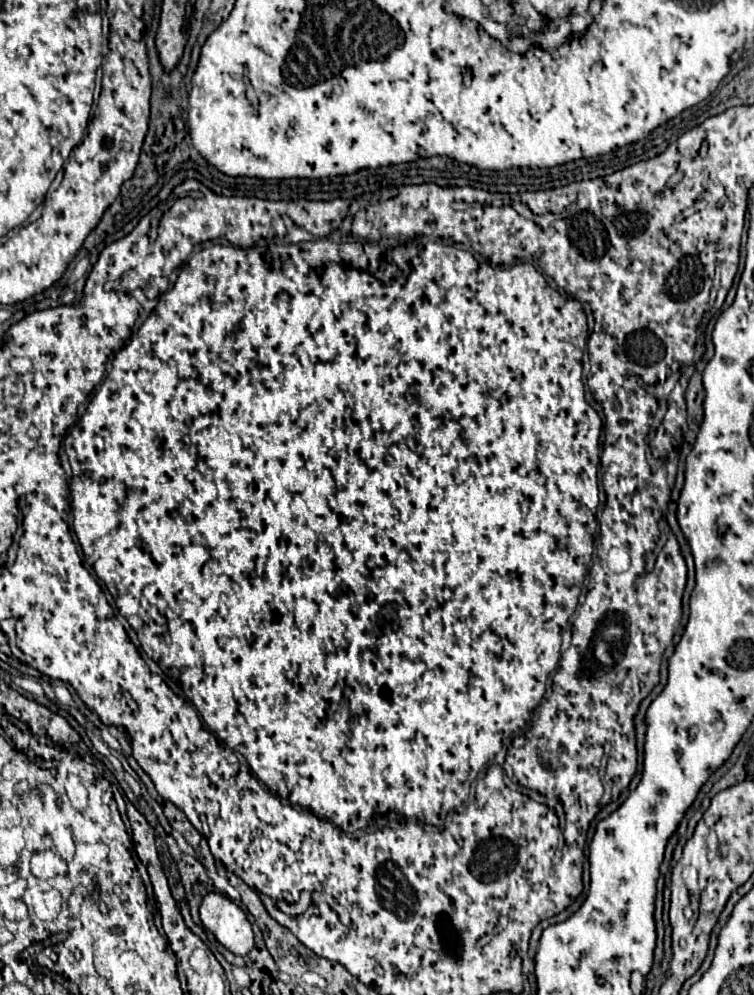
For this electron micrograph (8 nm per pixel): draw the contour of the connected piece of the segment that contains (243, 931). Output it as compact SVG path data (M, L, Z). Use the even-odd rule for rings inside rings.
M210 892L200 906L202 924L232 954L248 954L254 948L254 932L246 914L226 896Z

